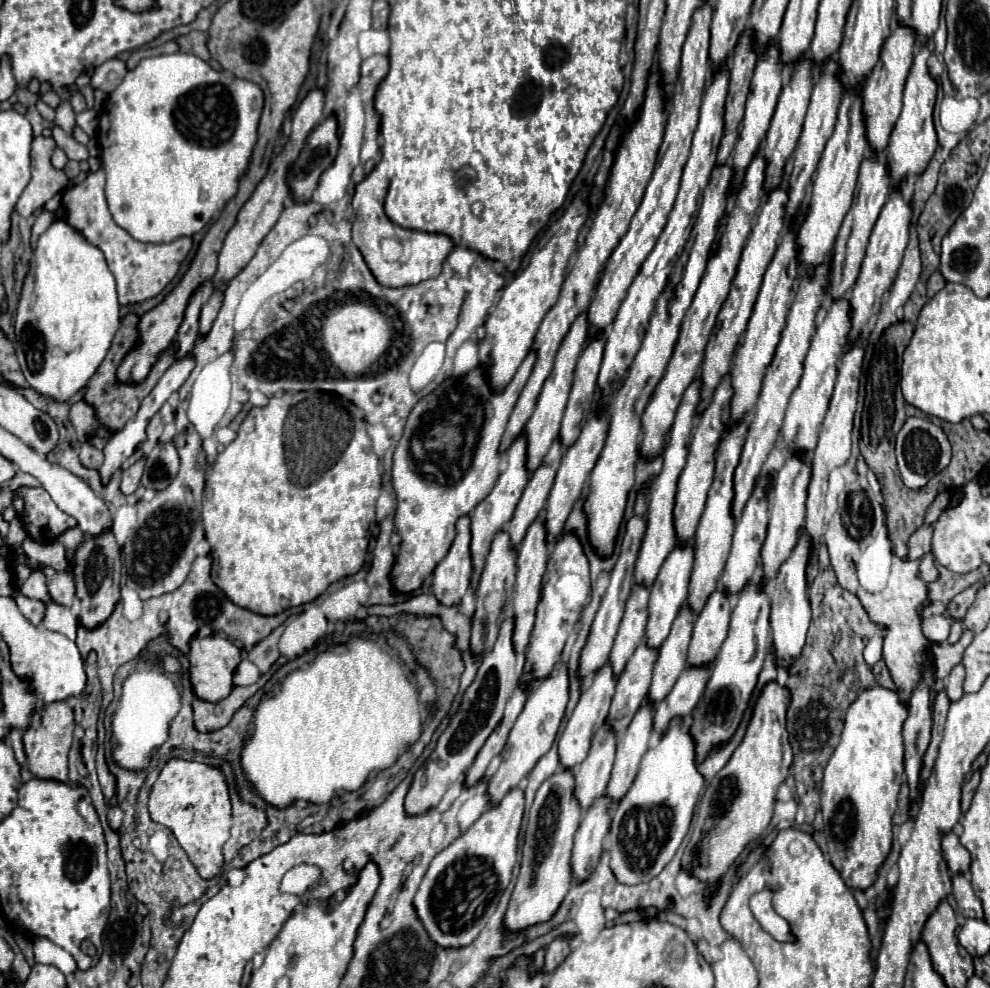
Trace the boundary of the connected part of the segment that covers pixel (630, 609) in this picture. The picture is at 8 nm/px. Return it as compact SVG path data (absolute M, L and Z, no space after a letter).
M635 584L631 590L631 596L627 600L625 614L619 624L619 632L615 636L615 644L613 644L613 650L609 656L615 680L621 676L621 672L623 672L627 660L631 658L631 654L635 652L635 648L643 642L643 632L645 632L645 624L647 624L647 596L649 596L649 590Z

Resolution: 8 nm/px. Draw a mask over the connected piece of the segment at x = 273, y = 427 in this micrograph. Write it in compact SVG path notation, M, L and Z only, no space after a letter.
M273 396L267 406L263 408L253 408L243 424L239 426L237 438L225 446L225 450L217 456L213 466L209 468L207 480L205 480L205 494L203 494L203 526L205 526L205 538L211 544L211 558L213 566L211 568L211 578L213 582L225 592L225 596L241 606L247 608L255 614L261 616L275 616L281 614L287 608L313 602L317 596L321 596L327 586L339 578L357 574L363 564L365 564L365 554L369 548L367 540L367 530L371 520L375 520L375 502L381 492L381 468L379 460L371 448L371 438L367 436L365 422L355 422L347 412L339 410L339 414L331 416L331 402L325 402L321 398L305 398L305 400L295 400L293 396Z

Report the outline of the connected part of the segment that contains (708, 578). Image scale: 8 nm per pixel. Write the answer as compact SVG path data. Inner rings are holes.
M739 422L721 440L721 446L719 446L719 452L717 452L715 478L713 478L713 484L709 488L707 504L705 504L705 510L701 514L695 538L693 538L695 562L693 562L693 572L691 572L691 580L689 580L687 606L695 616L703 610L707 598L717 590L719 576L723 572L723 564L727 562L727 552L731 550L731 536L733 536L733 530L735 530L735 520L731 516L731 500L733 500L733 494L735 494L733 492L733 472L735 472L735 466L739 464L745 432L747 432L747 424Z

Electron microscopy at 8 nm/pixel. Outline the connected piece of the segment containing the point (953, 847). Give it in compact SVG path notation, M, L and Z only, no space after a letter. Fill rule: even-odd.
M947 832L941 840L941 848L943 848L943 856L947 860L947 866L951 870L951 874L955 872L969 872L969 864L971 864L971 854L961 846L959 838L955 832Z

